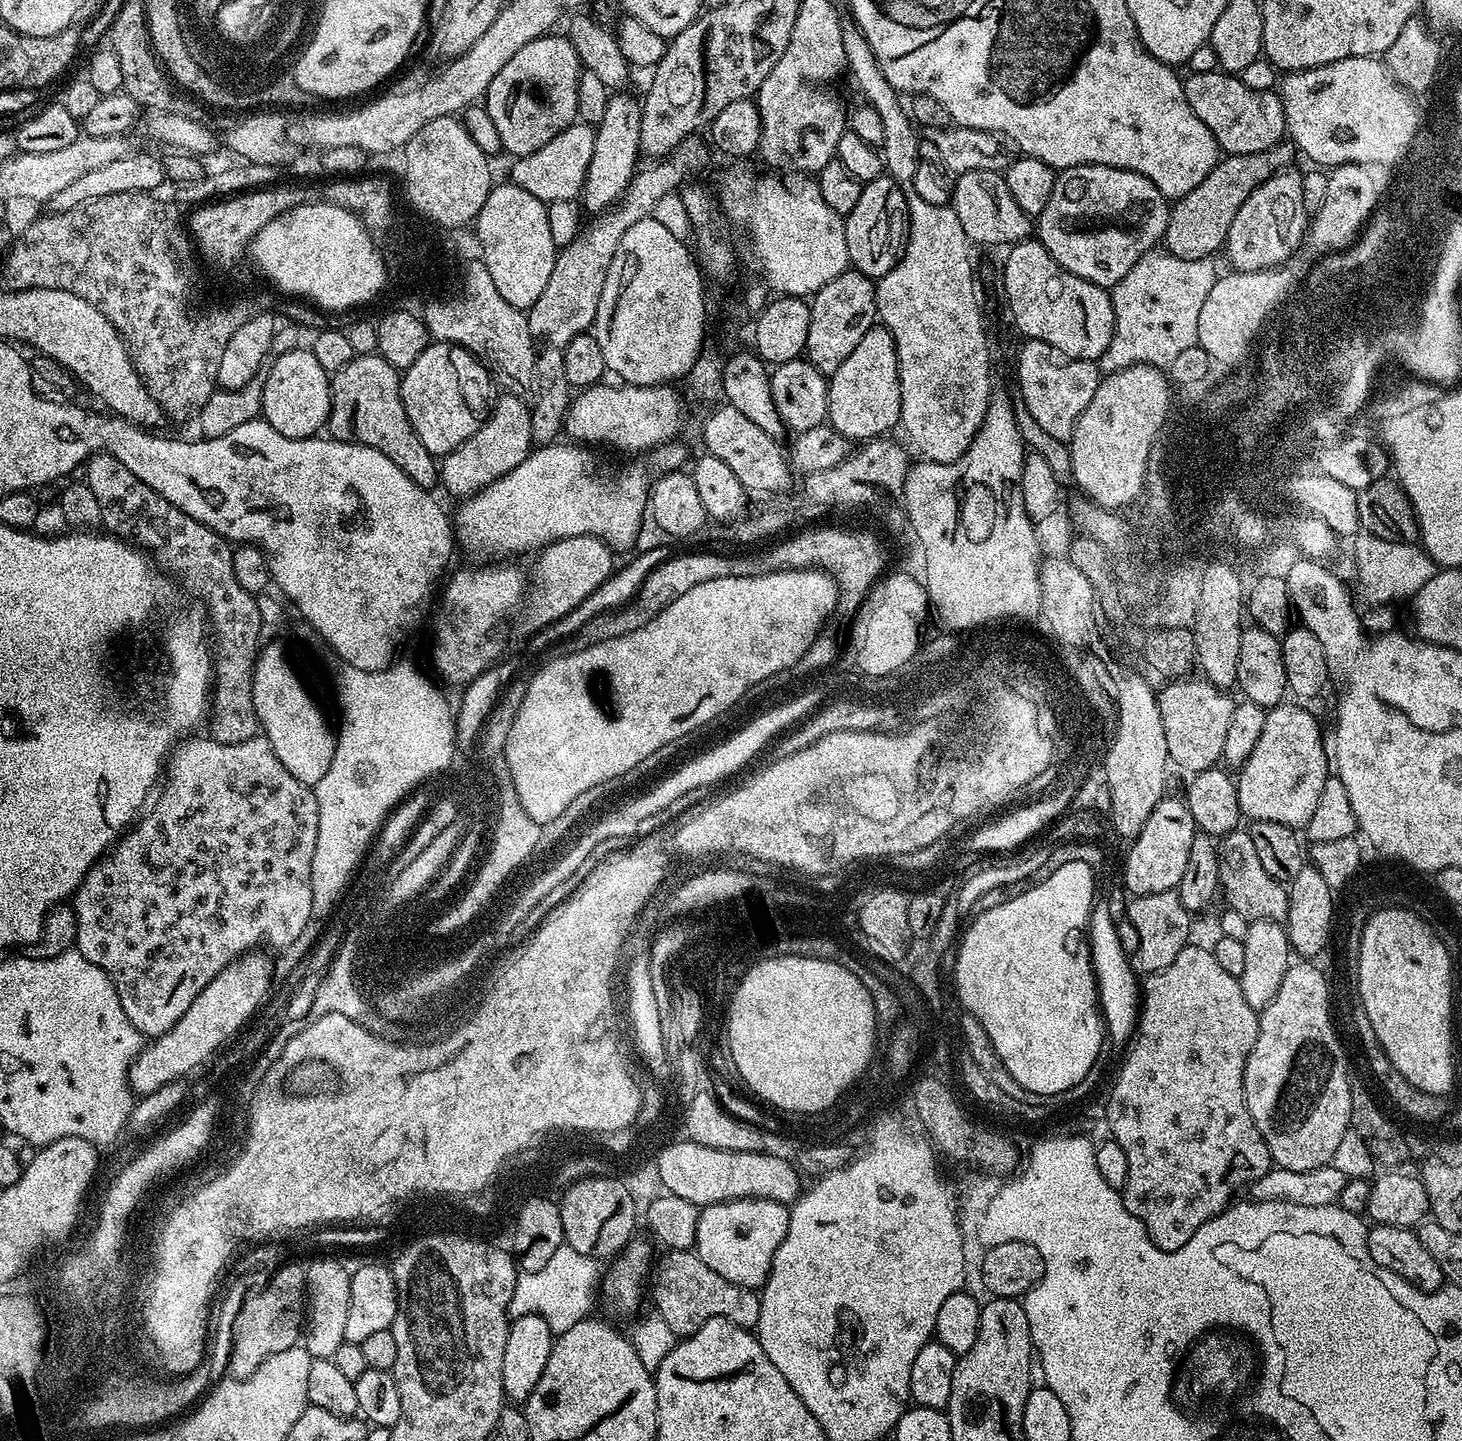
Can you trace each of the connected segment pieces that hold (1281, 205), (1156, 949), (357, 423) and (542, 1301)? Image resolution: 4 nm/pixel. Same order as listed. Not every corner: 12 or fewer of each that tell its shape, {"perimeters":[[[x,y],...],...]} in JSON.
{"perimeters":[[[1274,173],[1234,214],[1235,271],[1279,269],[1304,176]],[[1179,891],[1132,896],[1133,972],[1166,970],[1193,917]],[[353,355],[331,377],[326,432],[386,454],[419,488],[440,479],[398,369]],[[563,1244],[523,1272],[516,1317],[556,1336],[576,1325],[596,1284],[592,1258]]]}

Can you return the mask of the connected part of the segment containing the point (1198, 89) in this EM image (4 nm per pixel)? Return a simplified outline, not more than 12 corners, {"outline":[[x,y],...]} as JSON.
{"outline":[[1215,70],[1184,80],[1186,102],[1221,153],[1285,139],[1275,91]]}

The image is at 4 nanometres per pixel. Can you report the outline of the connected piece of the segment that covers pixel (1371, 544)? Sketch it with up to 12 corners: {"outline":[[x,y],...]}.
{"outline":[[1383,534],[1351,541],[1364,596],[1407,601],[1436,575],[1423,547]]}

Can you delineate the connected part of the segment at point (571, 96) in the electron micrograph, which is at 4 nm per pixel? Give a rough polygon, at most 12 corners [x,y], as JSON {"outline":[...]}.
{"outline":[[545,34],[494,74],[503,151],[542,150],[577,123],[582,61]]}

